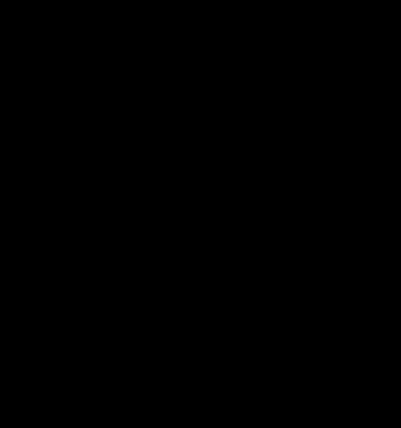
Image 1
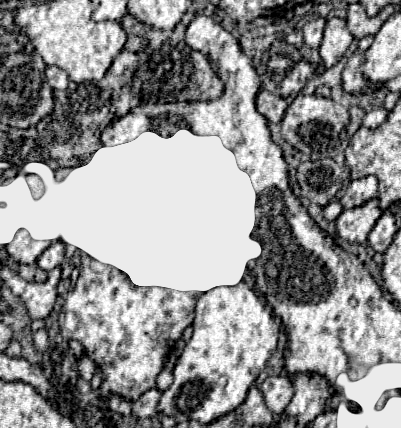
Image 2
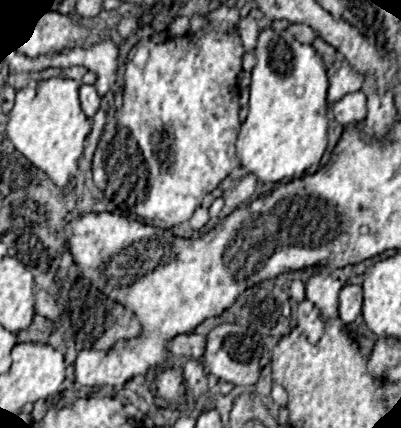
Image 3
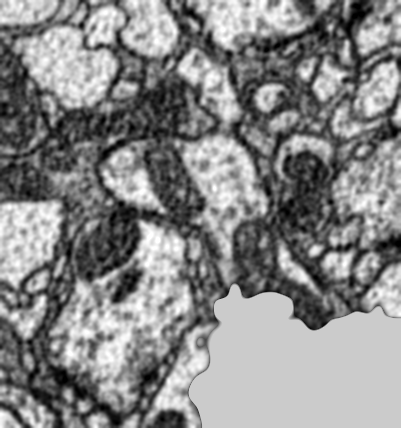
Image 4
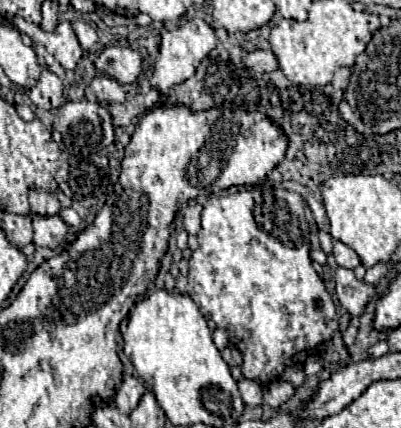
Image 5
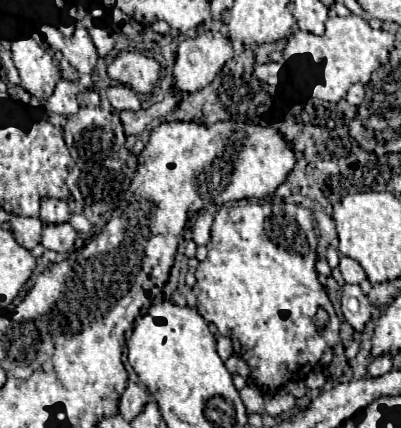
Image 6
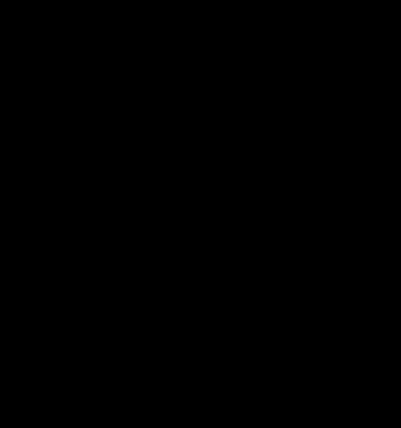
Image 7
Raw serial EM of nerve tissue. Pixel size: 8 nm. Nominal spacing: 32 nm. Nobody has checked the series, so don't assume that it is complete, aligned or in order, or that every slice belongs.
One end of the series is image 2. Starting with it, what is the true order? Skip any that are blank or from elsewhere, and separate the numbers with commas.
2, 3, 4, 5, 6

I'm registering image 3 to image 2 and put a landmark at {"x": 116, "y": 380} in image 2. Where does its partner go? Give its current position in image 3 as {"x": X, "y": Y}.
{"x": 210, "y": 32}

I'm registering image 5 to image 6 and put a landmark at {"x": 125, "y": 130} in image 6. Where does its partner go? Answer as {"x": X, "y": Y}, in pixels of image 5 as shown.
{"x": 112, "y": 124}

